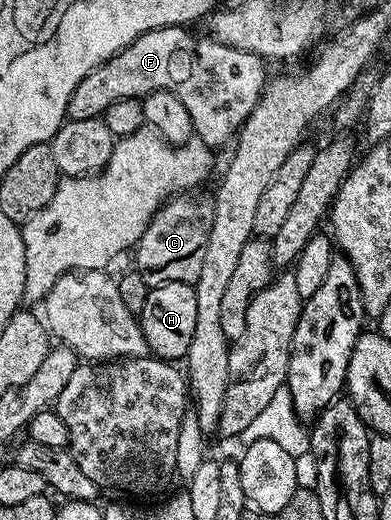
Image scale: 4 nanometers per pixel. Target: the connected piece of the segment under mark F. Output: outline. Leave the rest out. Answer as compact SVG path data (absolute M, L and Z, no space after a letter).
M168 25L155 31L147 31L139 35L135 43L123 47L123 51L107 59L107 63L95 67L95 71L91 71L91 75L87 75L87 79L83 79L83 83L79 83L79 87L75 87L75 92L71 94L68 120L104 118L111 103L132 97L144 99L149 93L162 89L171 91L177 96L179 103L187 107L187 115L191 115L196 140L210 147L225 145L228 141L230 144L267 88L266 62L253 53L245 53L242 49L224 45L208 35L200 37L191 30L192 28L184 25Z

